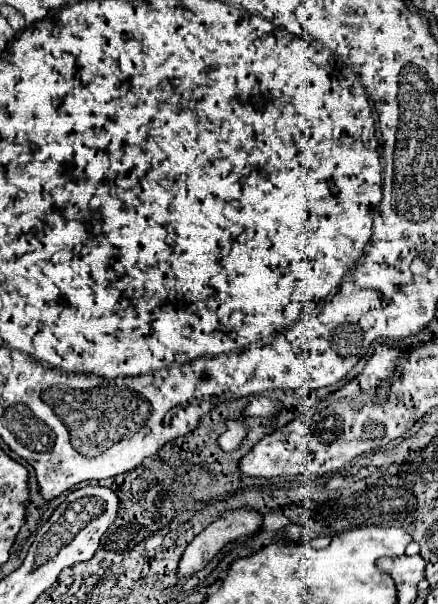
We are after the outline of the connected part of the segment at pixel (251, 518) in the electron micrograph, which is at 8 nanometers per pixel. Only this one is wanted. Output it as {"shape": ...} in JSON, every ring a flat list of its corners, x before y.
{"shape":[[250,509,228,511,226,515,218,517,186,547,178,563,178,577,186,579,202,571,224,545,242,535,252,535,254,531,260,529,260,525,262,525,262,515]]}

